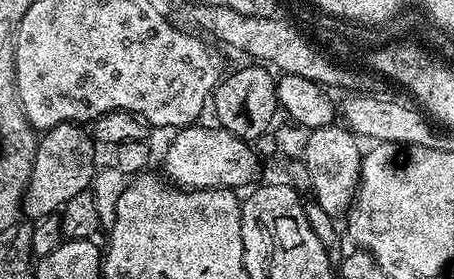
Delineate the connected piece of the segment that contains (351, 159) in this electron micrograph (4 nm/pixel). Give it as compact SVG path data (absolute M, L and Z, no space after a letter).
M342 124L322 126L306 135L307 143L303 146L301 159L308 166L312 180L313 200L325 208L325 212L336 216L346 215L355 192L359 188L359 169L363 166L364 151L358 150L360 139Z

